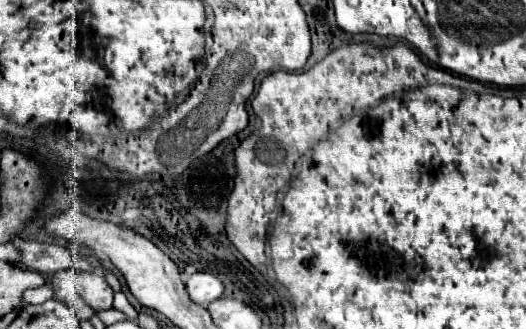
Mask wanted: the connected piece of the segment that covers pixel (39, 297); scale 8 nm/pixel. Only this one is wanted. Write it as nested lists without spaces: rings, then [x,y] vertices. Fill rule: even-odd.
[[[43,284],[41,288],[27,290],[23,298],[25,298],[29,304],[43,304],[43,302],[47,302],[49,298],[53,298],[53,292],[51,292],[51,288],[49,288],[47,284]]]

